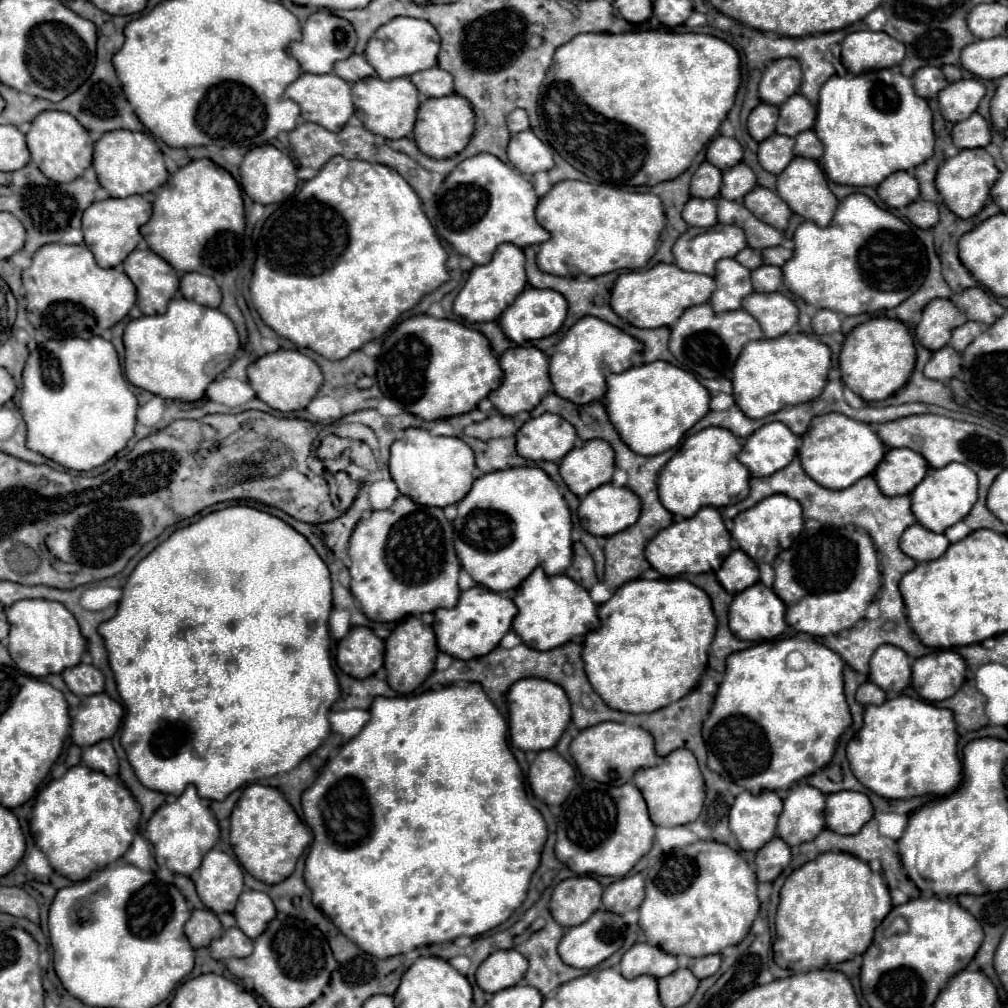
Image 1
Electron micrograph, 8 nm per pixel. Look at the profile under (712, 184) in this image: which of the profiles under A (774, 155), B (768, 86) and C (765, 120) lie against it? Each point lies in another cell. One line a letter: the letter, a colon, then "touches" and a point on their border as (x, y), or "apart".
A: apart
B: apart
C: apart

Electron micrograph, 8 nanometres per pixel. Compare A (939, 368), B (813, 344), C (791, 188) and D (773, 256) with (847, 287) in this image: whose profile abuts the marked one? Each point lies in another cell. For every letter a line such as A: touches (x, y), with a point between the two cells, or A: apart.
A: apart
B: apart
C: touches (828, 222)
D: touches (790, 258)

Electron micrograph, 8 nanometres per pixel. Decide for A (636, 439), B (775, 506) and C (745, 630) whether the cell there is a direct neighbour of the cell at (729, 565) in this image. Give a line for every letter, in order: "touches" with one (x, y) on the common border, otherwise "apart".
A: apart
B: touches (748, 555)
C: touches (745, 588)

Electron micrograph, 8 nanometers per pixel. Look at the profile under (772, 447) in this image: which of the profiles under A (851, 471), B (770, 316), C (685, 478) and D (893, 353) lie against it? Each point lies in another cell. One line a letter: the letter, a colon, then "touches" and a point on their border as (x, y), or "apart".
A: touches (798, 446)
B: apart
C: touches (742, 462)
D: apart

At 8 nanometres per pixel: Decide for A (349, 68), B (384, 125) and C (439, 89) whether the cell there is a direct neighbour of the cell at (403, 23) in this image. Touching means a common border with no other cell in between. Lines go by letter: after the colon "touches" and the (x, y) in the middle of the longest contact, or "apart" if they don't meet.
A: touches (372, 67)
B: touches (392, 78)
C: touches (422, 70)

